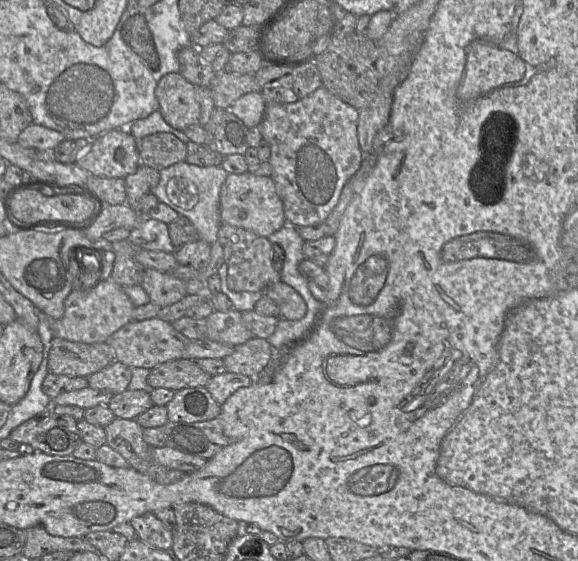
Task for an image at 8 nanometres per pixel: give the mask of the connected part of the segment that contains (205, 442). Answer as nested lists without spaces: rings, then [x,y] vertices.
[[[219,417],[193,423],[168,421],[164,425],[164,434],[168,447],[206,460],[232,443],[225,435]]]

